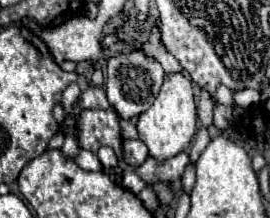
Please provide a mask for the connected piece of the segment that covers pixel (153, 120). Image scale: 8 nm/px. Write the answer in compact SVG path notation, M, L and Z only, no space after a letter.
M165 74L165 82L149 110L145 110L137 120L139 138L147 144L149 154L157 160L167 160L179 152L183 152L197 130L197 108L193 86L187 74Z

